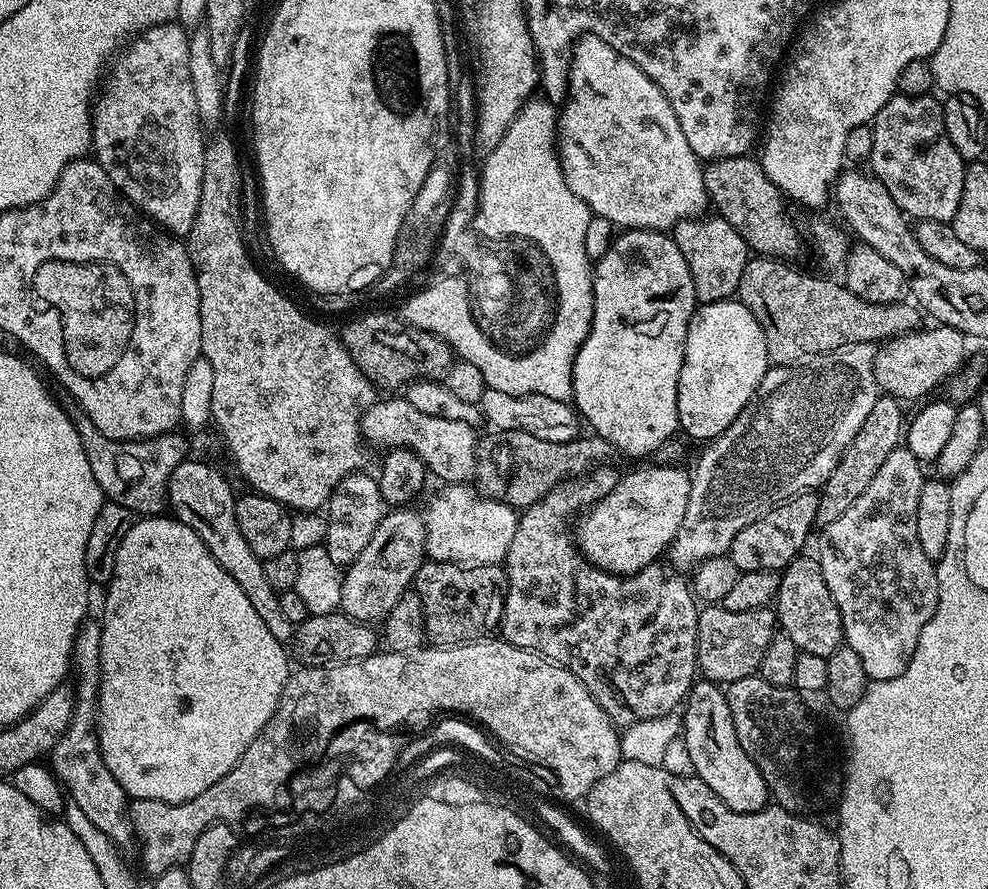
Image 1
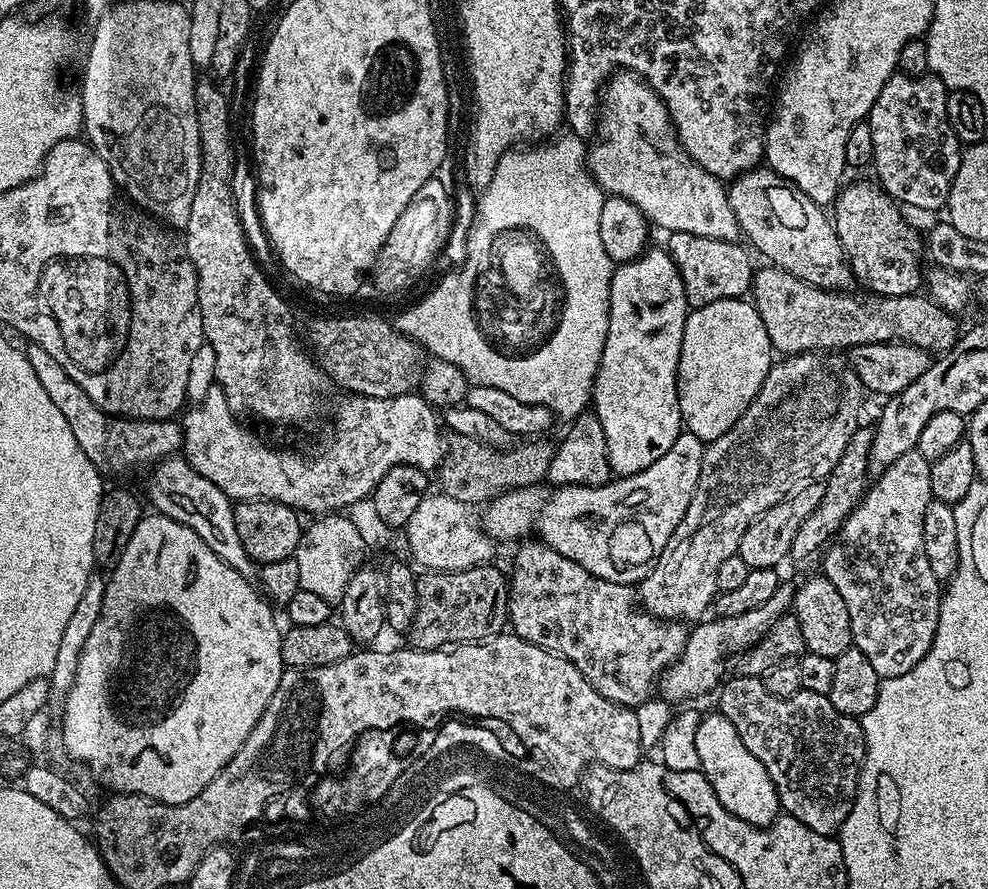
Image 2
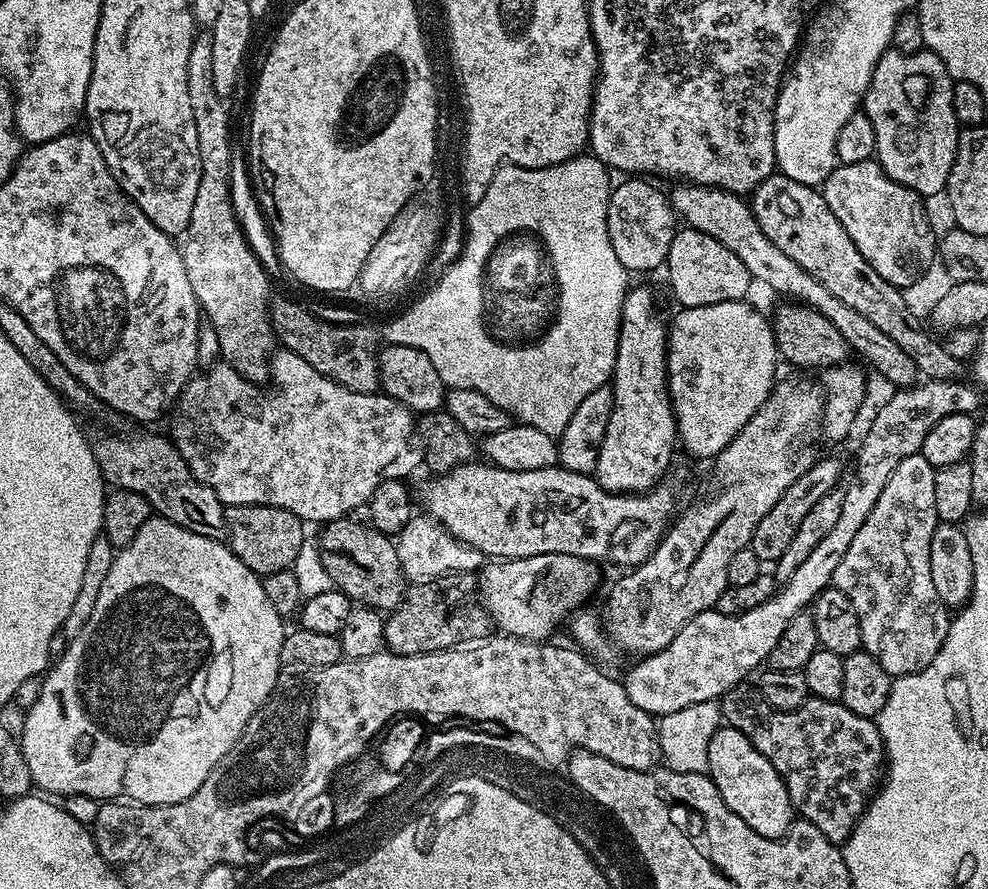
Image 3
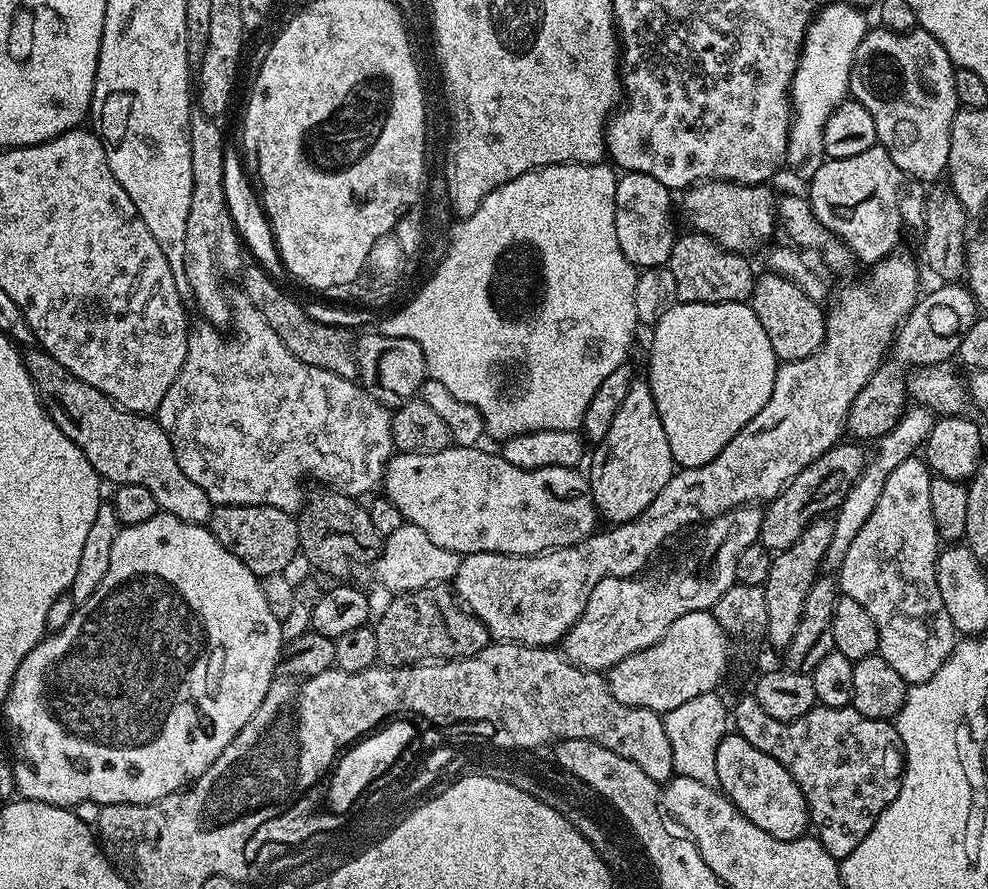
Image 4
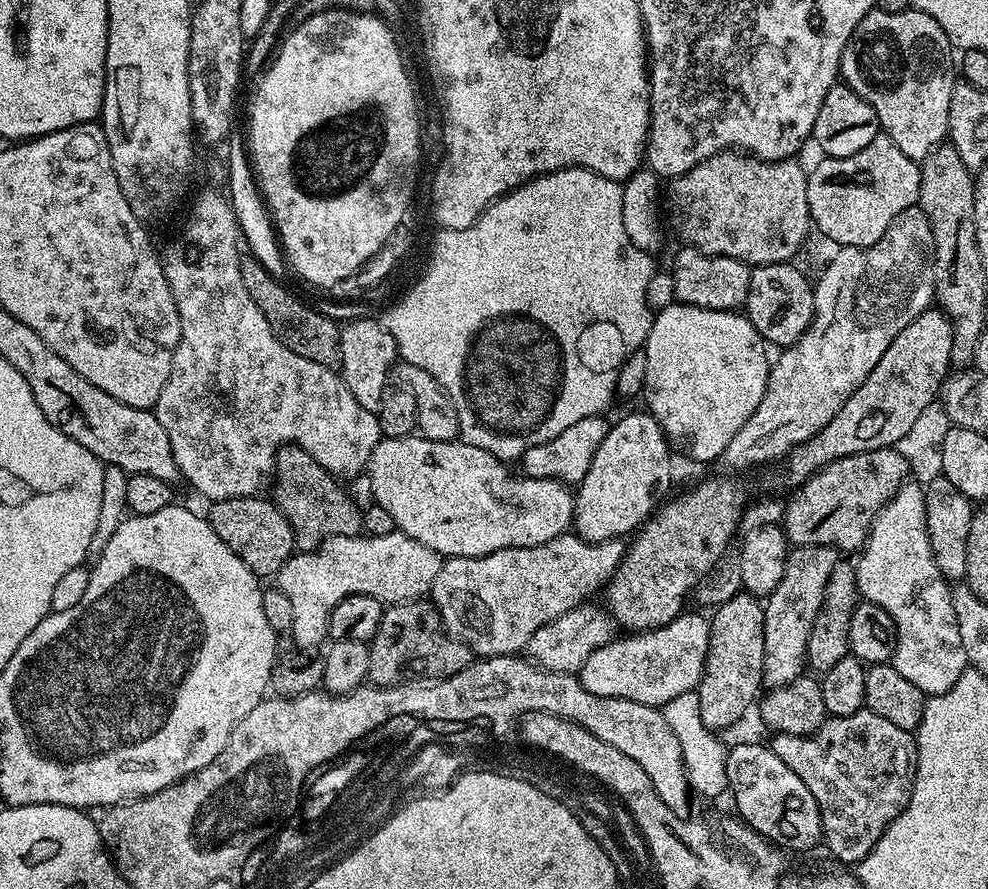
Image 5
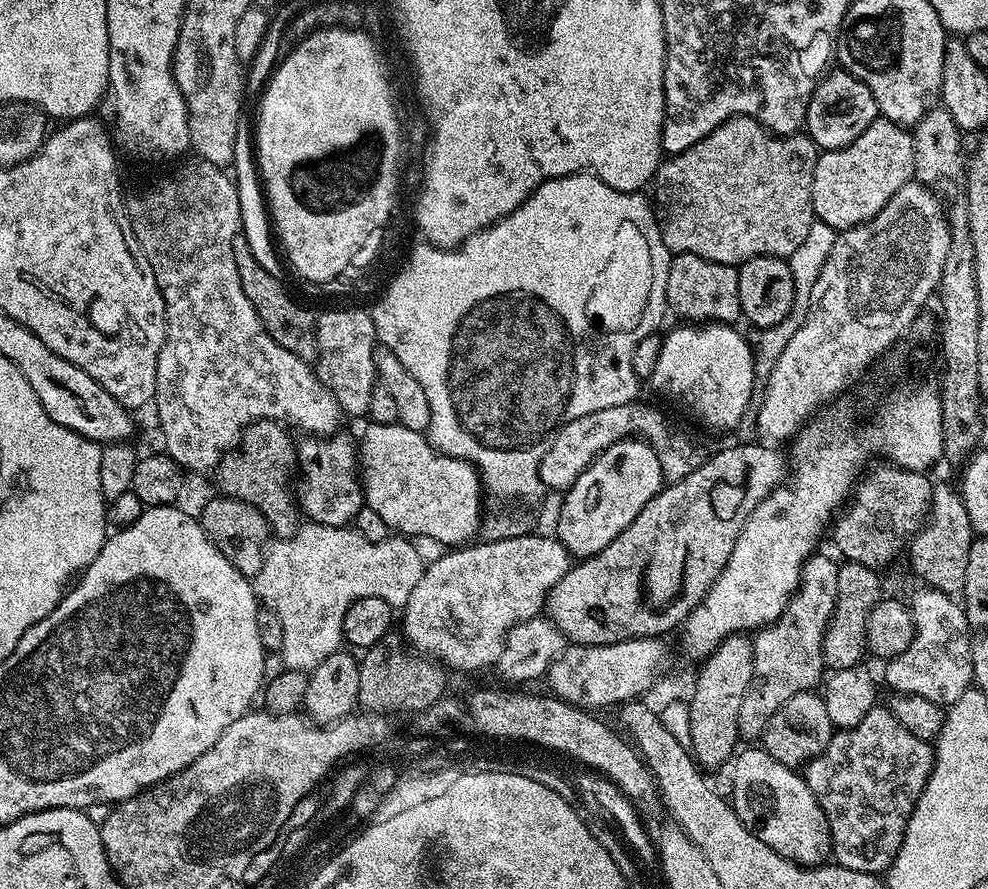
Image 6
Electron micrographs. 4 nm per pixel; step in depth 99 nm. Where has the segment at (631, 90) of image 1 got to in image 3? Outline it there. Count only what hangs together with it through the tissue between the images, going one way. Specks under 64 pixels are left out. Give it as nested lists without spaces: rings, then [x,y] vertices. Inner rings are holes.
[[[680,182],[675,186],[677,188],[670,192],[670,201],[676,216],[687,227],[702,234],[710,234],[710,238],[718,238],[718,242],[722,242],[726,250],[734,250],[734,254],[742,258],[742,266],[750,270],[757,285],[765,284],[766,287],[781,292],[784,298],[791,297],[793,301],[814,308],[830,322],[834,322],[834,330],[838,330],[838,334],[846,338],[849,349],[855,355],[857,352],[865,365],[873,364],[890,383],[896,384],[892,386],[897,389],[911,388],[917,383],[918,373],[910,354],[906,354],[906,350],[902,350],[902,346],[898,346],[894,338],[886,338],[886,334],[882,334],[882,330],[878,330],[874,322],[862,318],[858,310],[850,310],[846,302],[834,298],[834,294],[830,294],[830,290],[826,290],[826,286],[822,286],[822,282],[818,282],[812,274],[806,274],[806,270],[802,270],[798,262],[782,254],[782,250],[778,250],[778,246],[774,246],[774,242],[770,242],[770,238],[762,234],[762,226],[758,226],[747,199],[735,192],[723,192],[721,188],[705,188],[703,184]]]

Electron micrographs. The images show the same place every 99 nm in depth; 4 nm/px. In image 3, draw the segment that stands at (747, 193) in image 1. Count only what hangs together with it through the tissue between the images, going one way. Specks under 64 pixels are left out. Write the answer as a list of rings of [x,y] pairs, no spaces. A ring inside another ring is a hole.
[[[782,174],[767,176],[755,192],[750,196],[750,207],[758,226],[762,226],[762,234],[782,250],[782,254],[798,262],[806,274],[812,274],[834,298],[846,302],[850,310],[858,310],[862,318],[874,322],[886,338],[894,338],[906,354],[914,362],[917,373],[929,380],[955,380],[961,375],[961,361],[955,360],[945,350],[939,339],[932,340],[933,333],[908,309],[908,300],[901,289],[894,287],[862,254],[858,254],[858,246],[850,242],[850,234],[834,218],[830,206],[826,206],[823,191],[813,185],[803,184],[794,178],[786,178]]]

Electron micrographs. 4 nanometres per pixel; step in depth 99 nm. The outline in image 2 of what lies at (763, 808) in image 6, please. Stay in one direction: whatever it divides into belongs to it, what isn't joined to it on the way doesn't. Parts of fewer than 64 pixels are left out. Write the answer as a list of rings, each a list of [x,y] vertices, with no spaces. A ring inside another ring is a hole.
[[[718,710],[701,715],[698,722],[697,735],[698,762],[700,772],[712,784],[714,794],[718,794],[718,802],[726,806],[730,814],[742,818],[742,822],[752,824],[756,828],[767,828],[781,815],[782,809],[778,790],[762,762],[746,750],[742,738],[738,738],[738,730],[730,718],[726,718]]]

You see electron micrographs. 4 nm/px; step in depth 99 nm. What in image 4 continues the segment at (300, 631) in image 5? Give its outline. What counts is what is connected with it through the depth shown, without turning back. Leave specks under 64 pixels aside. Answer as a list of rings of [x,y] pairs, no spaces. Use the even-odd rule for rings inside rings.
[[[406,522],[398,526],[398,530],[394,530],[394,534],[390,534],[383,541],[374,567],[381,586],[389,588],[389,593],[399,594],[451,581],[461,559],[461,553],[451,552],[442,546],[434,546],[434,541],[423,530],[418,530],[418,526]]]

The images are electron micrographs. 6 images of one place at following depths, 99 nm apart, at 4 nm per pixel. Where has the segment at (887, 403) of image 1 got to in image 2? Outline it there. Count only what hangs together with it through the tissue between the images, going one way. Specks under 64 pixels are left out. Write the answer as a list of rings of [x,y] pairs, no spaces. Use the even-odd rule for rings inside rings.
[[[857,427],[846,450],[842,450],[842,458],[838,458],[838,466],[834,466],[834,470],[828,475],[827,480],[823,481],[822,502],[818,502],[817,508],[807,516],[806,522],[802,522],[802,526],[794,538],[791,555],[793,561],[804,560],[807,556],[814,555],[816,548],[823,549],[839,533],[846,518],[858,507],[861,497],[868,490],[870,486],[868,463],[870,462],[873,429],[864,427]]]

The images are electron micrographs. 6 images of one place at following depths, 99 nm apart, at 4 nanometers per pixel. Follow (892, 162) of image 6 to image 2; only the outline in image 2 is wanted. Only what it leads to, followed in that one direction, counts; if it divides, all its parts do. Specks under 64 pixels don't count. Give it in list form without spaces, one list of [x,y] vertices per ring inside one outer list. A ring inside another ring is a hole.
[[[845,183],[840,189],[839,196],[837,196],[834,201],[834,209],[836,208],[836,216],[834,212],[834,223],[836,225],[836,233],[838,234],[838,238],[842,242],[842,246],[844,247],[844,253],[848,255],[848,264],[850,267],[852,267],[853,277],[855,277],[855,279],[859,281],[859,283],[861,280],[861,282],[864,283],[866,287],[868,287],[867,291],[869,293],[878,296],[911,296],[913,294],[919,293],[922,288],[922,272],[920,276],[920,252],[922,256],[921,241],[920,244],[918,241],[916,241],[915,230],[912,229],[906,221],[904,221],[904,216],[902,213],[900,213],[903,212],[901,205],[897,204],[896,201],[893,200],[892,197],[884,191],[883,188],[877,186],[875,183],[872,184]]]

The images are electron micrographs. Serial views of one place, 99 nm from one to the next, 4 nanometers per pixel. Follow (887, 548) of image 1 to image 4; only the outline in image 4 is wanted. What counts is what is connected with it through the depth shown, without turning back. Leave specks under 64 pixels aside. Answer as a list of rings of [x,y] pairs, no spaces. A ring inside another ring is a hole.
[[[919,455],[906,458],[906,462],[894,466],[890,478],[886,478],[886,486],[882,486],[882,498],[878,498],[874,514],[870,514],[862,530],[858,530],[854,543],[850,550],[846,550],[846,558],[838,569],[839,591],[854,598],[854,602],[858,602],[858,606],[863,606],[866,614],[874,618],[880,643],[878,655],[890,662],[890,666],[898,670],[900,677],[909,686],[934,678],[942,662],[950,658],[958,643],[954,622],[950,622],[942,594],[938,594],[936,558],[942,541],[934,526],[934,510],[930,510],[930,482],[933,475],[932,469]]]

